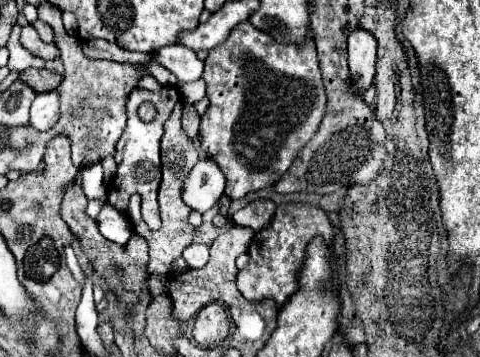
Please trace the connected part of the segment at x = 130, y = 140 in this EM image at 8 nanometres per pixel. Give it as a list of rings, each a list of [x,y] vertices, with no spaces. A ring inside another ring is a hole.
[[[165,85],[159,93],[151,93],[147,89],[133,89],[129,95],[129,101],[127,101],[127,117],[129,117],[127,129],[123,131],[123,137],[117,143],[115,161],[119,165],[119,171],[109,187],[109,205],[113,205],[121,213],[127,213],[129,197],[133,193],[139,193],[143,197],[141,199],[141,213],[143,213],[145,223],[151,229],[161,227],[161,215],[159,215],[159,203],[157,203],[157,193],[159,193],[159,185],[161,185],[159,145],[161,145],[161,137],[163,137],[163,125],[165,125],[167,117],[171,115],[171,109],[175,107],[177,99],[179,99],[179,91],[173,85]],[[143,101],[151,101],[157,107],[157,117],[151,123],[143,123],[137,115],[137,107]]]

